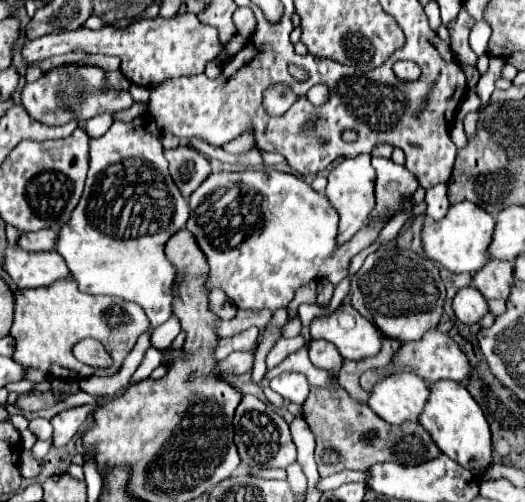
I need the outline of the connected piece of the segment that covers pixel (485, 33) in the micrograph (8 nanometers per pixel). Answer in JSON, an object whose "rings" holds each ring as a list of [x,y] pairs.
{"rings":[[[477,21],[477,23],[473,25],[471,35],[469,35],[469,45],[471,45],[471,49],[473,49],[477,55],[485,55],[485,53],[487,53],[489,35],[491,35],[491,27],[489,27],[485,21]]]}

